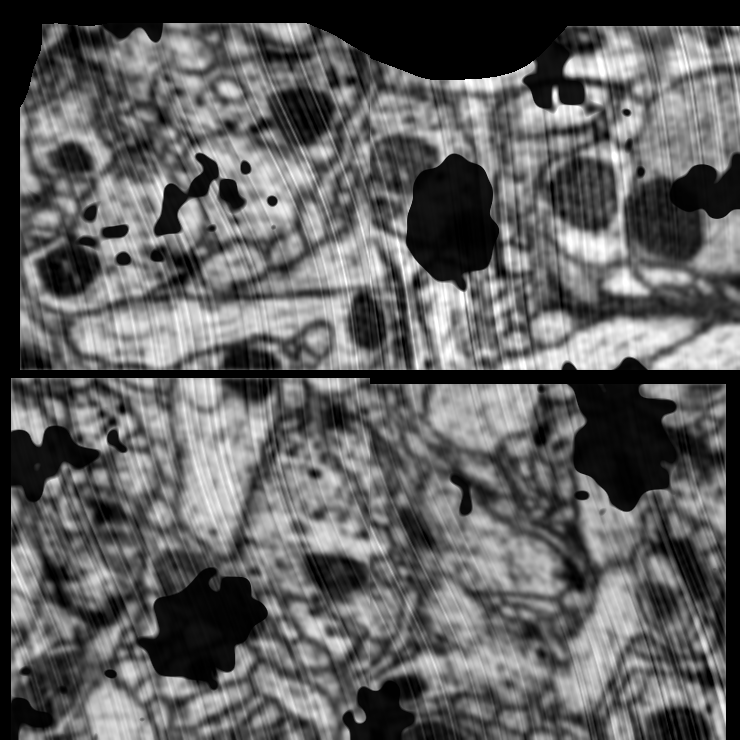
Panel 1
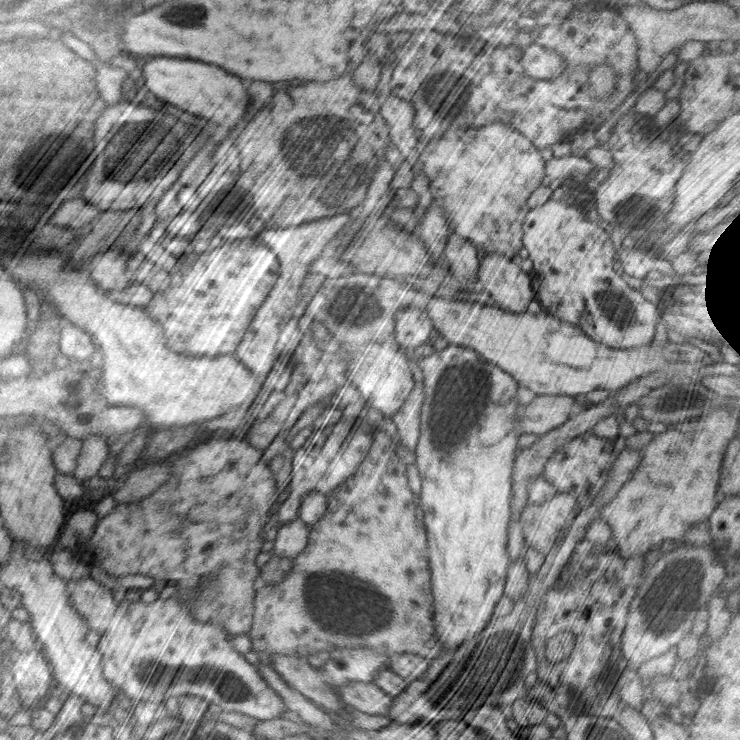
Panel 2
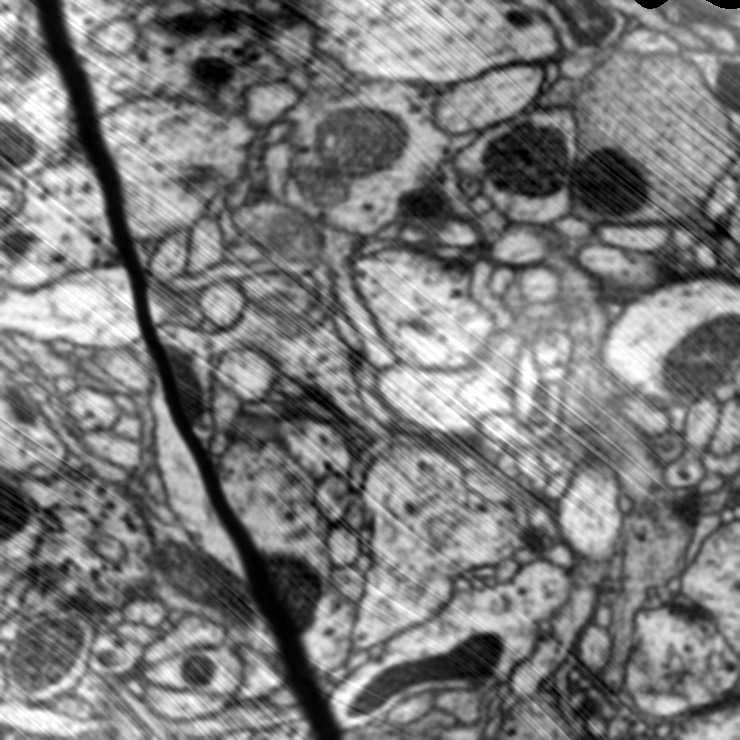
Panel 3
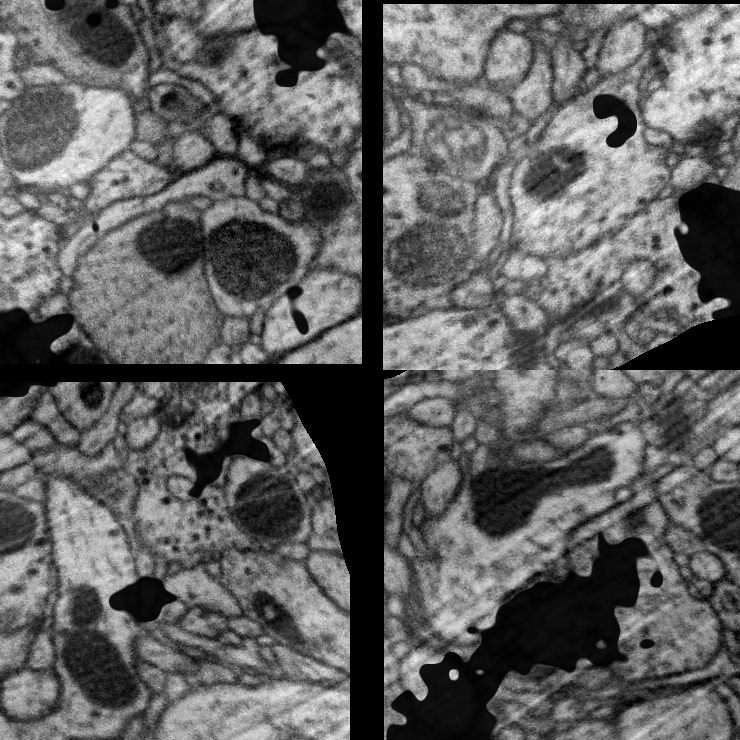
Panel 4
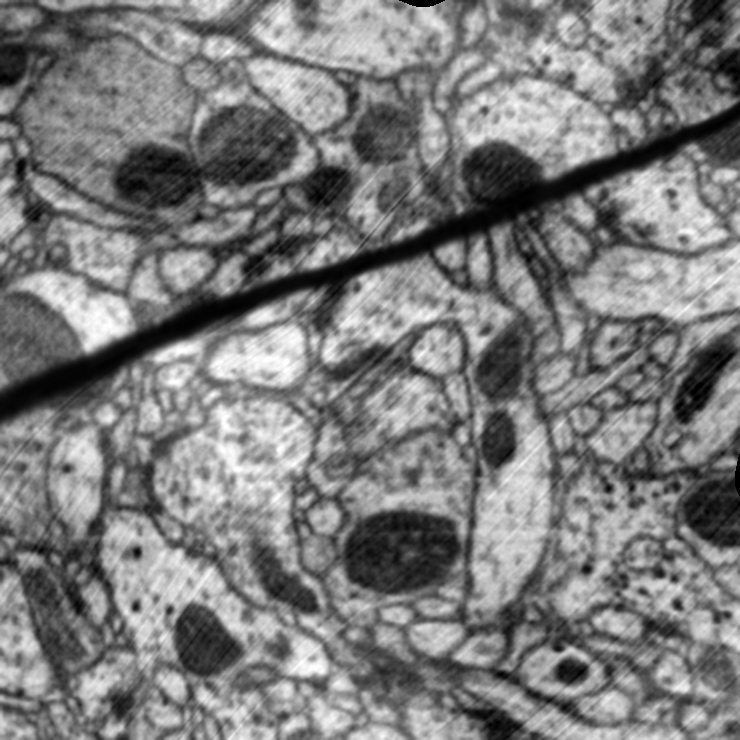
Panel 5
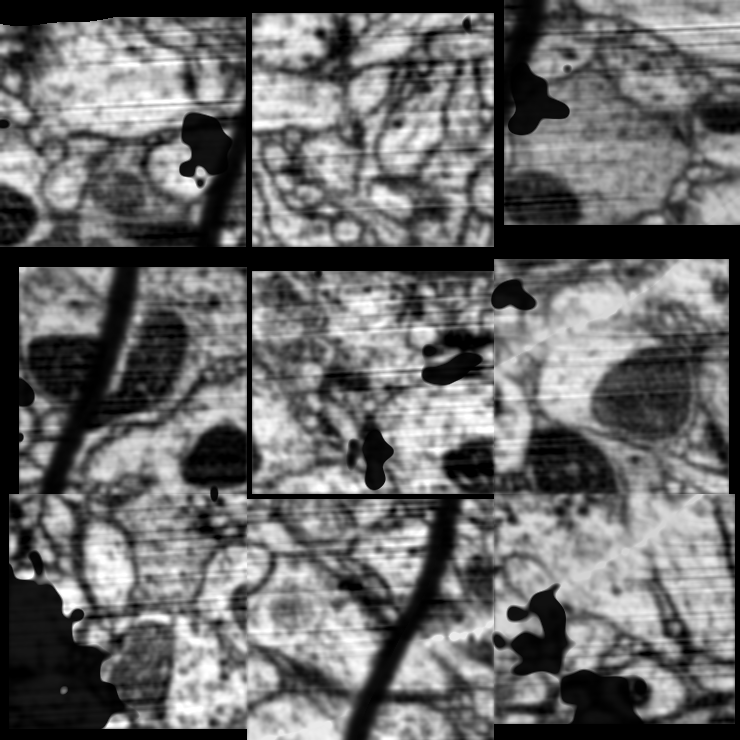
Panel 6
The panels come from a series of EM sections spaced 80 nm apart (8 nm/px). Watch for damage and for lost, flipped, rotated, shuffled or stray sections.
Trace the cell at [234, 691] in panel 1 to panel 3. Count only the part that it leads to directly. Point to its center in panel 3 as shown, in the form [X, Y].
[168, 703]

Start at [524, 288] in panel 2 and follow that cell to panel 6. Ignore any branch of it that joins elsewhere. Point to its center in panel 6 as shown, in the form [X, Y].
[366, 91]

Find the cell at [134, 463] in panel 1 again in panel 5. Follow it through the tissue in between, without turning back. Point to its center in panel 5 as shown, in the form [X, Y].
[617, 435]

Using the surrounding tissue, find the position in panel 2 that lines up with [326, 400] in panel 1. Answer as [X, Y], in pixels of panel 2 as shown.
[377, 410]

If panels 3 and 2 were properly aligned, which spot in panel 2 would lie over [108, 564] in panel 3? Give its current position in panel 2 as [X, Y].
[561, 665]

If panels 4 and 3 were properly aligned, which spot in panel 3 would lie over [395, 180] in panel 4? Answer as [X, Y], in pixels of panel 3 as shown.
[359, 219]

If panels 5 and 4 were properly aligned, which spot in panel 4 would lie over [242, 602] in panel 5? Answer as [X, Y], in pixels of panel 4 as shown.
[574, 518]

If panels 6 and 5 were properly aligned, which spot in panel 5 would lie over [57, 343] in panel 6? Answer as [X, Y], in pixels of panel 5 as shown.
[429, 517]

